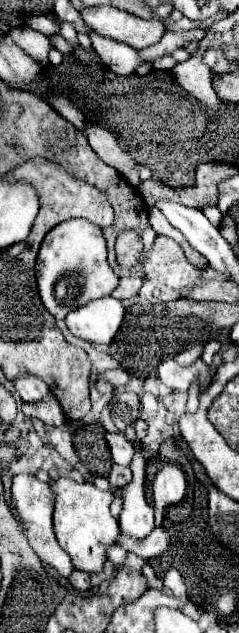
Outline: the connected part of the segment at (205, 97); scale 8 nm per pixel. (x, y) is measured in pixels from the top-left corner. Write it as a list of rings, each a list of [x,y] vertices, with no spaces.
[[[209,32],[199,42],[197,53],[193,53],[187,61],[183,63],[177,63],[173,67],[173,75],[177,79],[177,83],[187,91],[191,93],[193,97],[197,97],[201,103],[205,103],[207,107],[211,107],[213,111],[221,109],[221,99],[215,95],[213,87],[211,87],[211,71],[203,59],[203,53],[205,53],[205,47],[209,45],[209,42],[214,38],[214,34]]]

